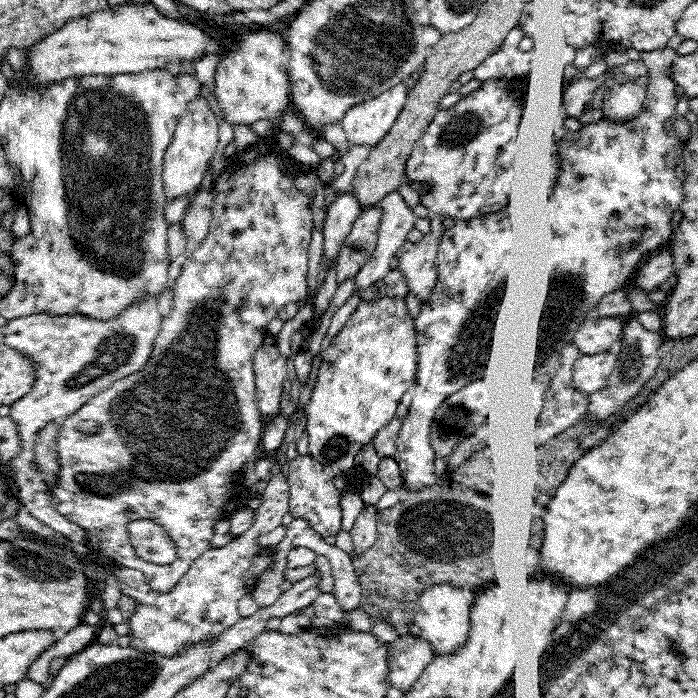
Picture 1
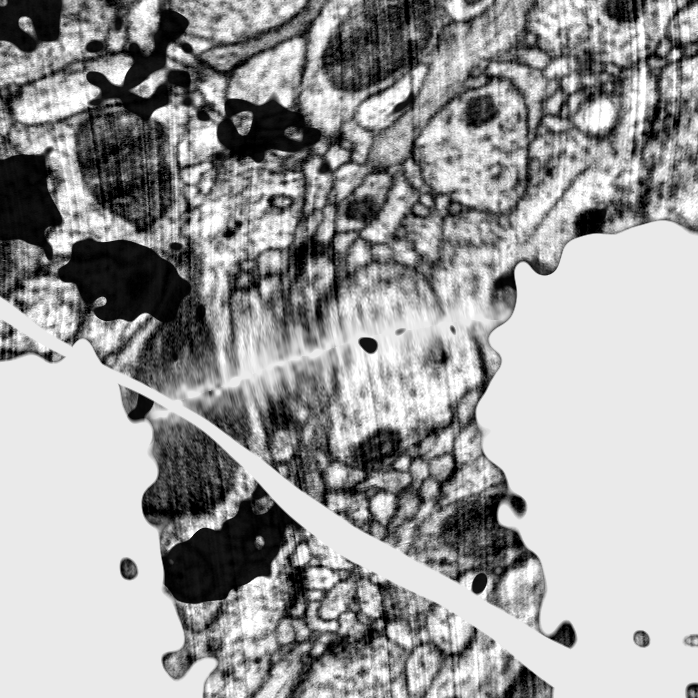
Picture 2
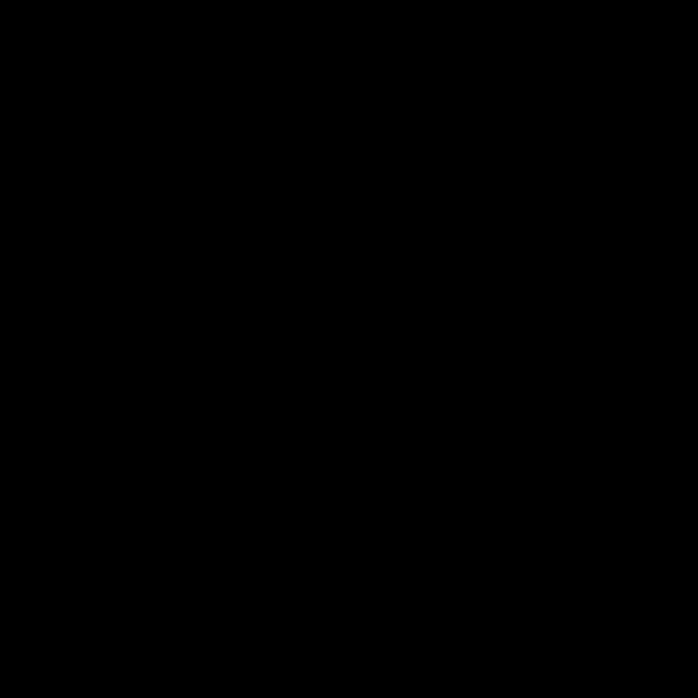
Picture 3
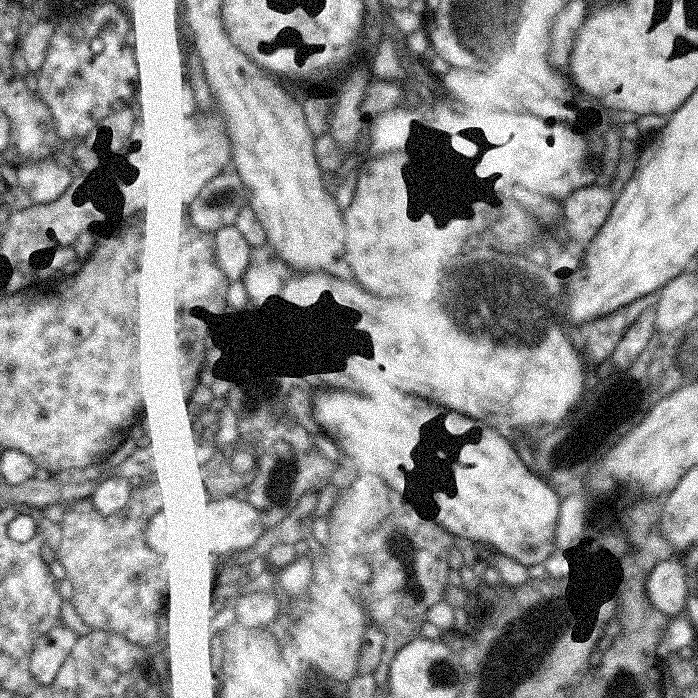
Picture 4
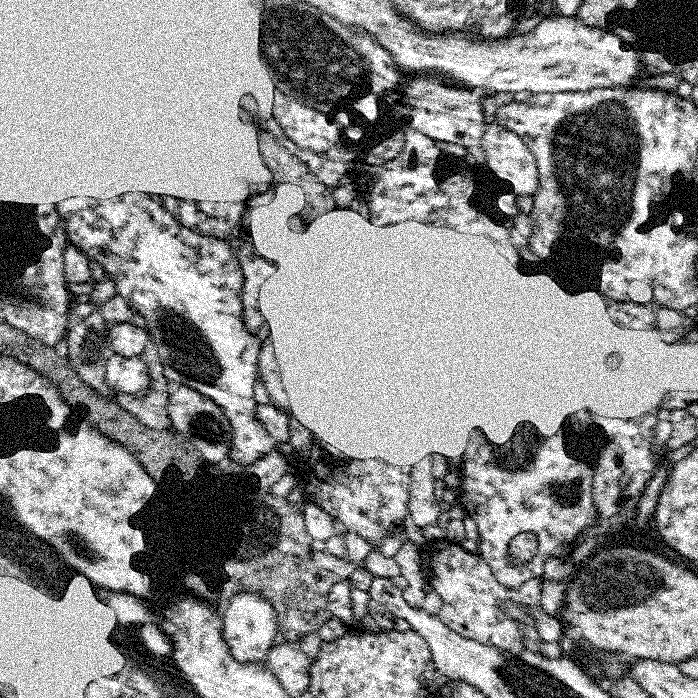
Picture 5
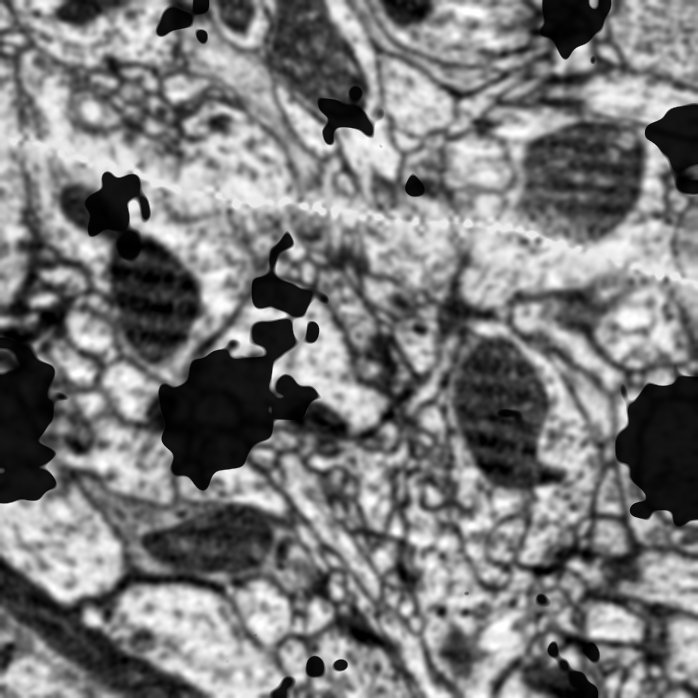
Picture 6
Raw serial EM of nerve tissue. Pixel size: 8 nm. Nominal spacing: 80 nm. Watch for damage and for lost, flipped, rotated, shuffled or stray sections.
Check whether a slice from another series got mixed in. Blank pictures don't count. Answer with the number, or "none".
4

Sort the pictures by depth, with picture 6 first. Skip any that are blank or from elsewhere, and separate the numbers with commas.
6, 2, 1, 5

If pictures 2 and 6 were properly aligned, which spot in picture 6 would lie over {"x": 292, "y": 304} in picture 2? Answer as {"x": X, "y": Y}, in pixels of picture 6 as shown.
{"x": 370, "y": 320}

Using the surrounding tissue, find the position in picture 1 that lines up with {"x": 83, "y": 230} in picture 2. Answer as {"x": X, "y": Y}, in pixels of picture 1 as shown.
{"x": 57, "y": 295}

